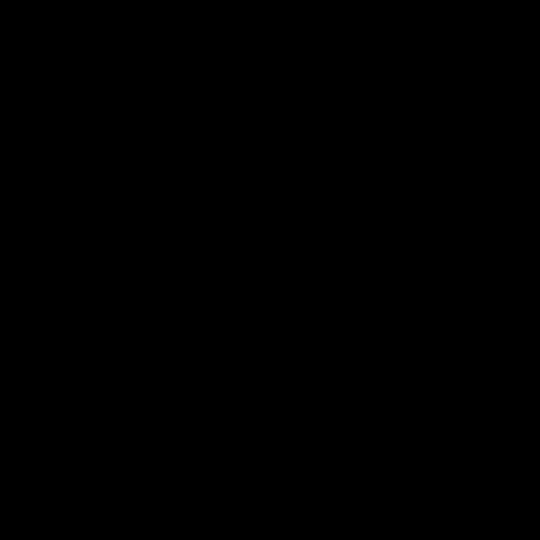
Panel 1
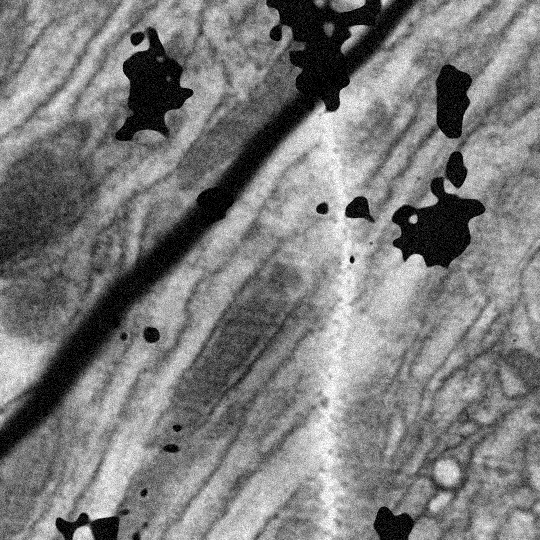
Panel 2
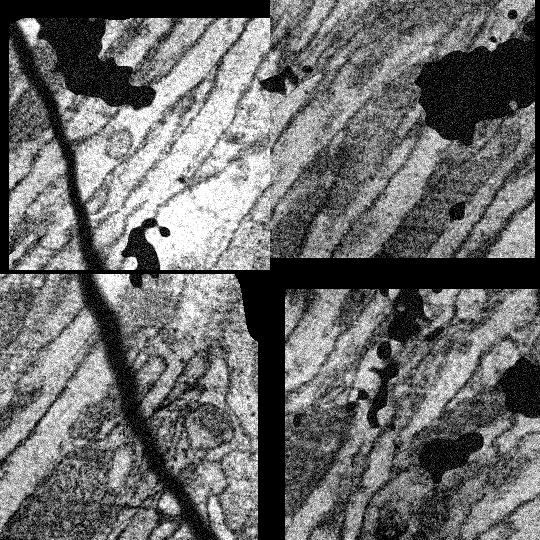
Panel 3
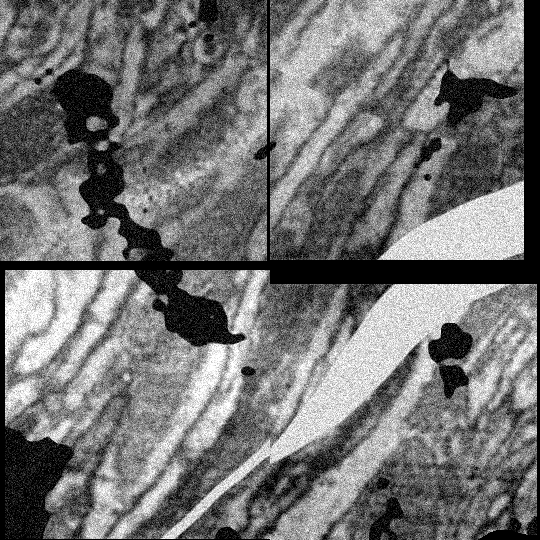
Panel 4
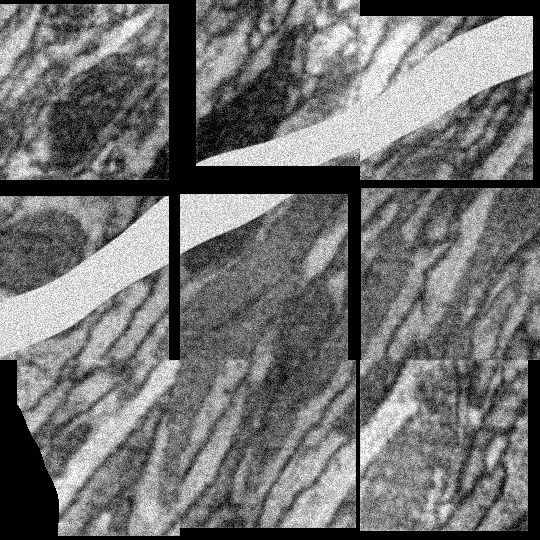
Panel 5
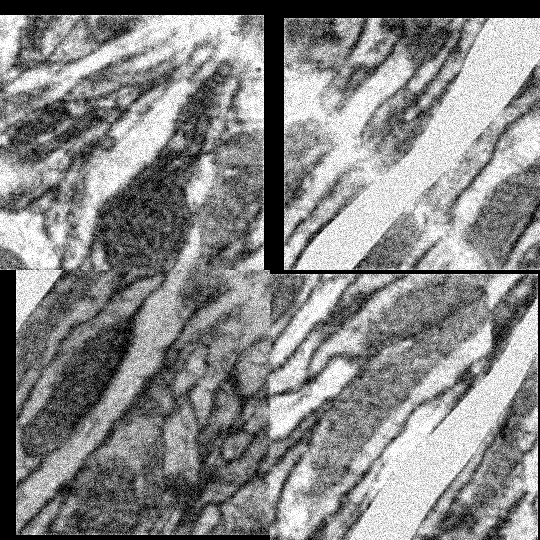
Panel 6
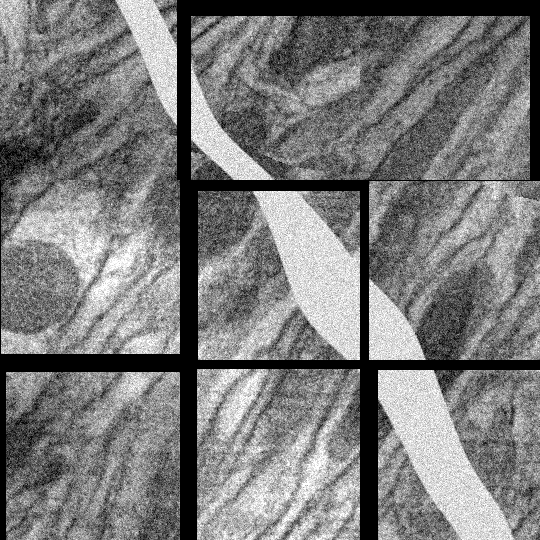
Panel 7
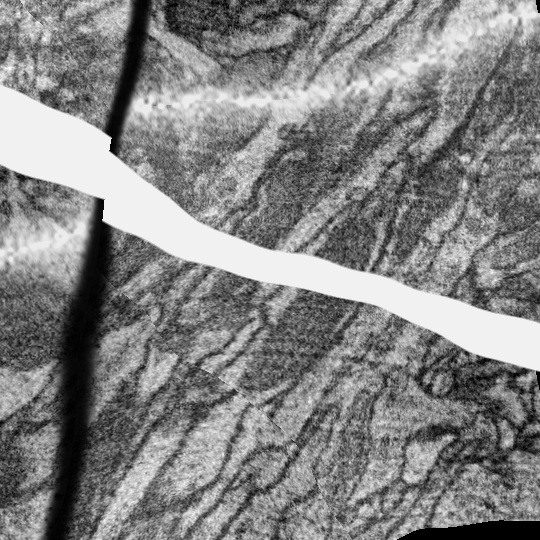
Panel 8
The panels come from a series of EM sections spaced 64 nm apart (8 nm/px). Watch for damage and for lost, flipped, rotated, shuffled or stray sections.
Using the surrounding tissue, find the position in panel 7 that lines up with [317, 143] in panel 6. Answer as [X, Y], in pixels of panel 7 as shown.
[351, 122]

